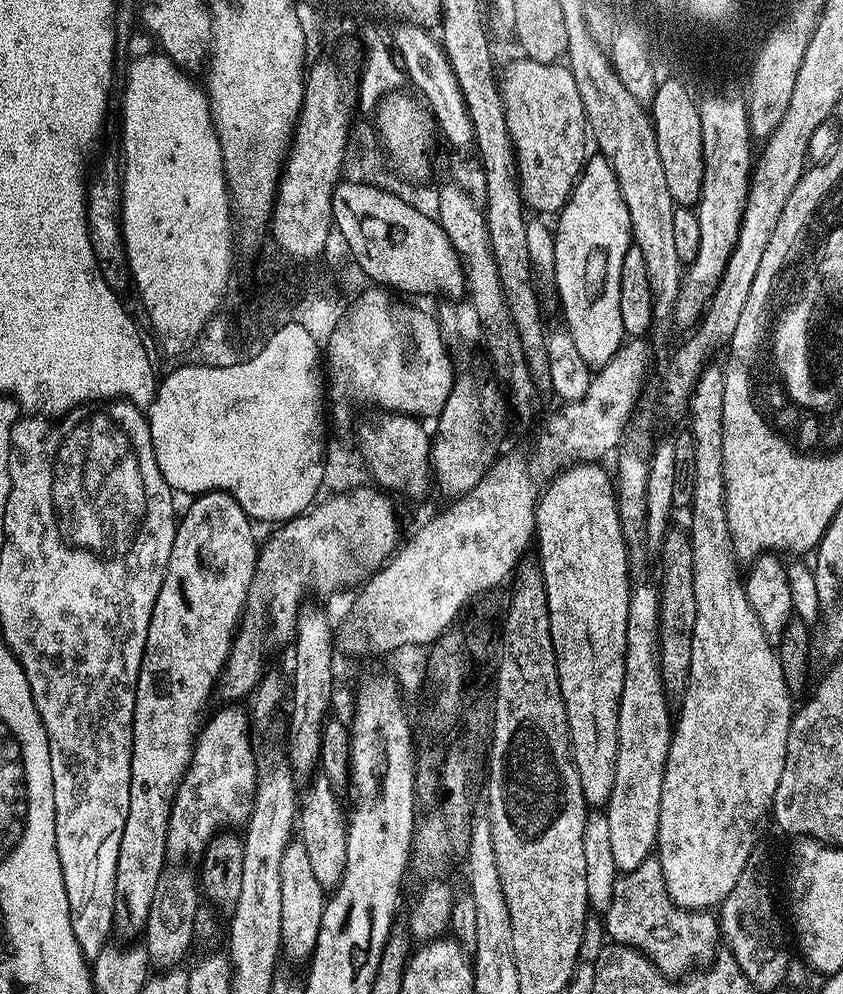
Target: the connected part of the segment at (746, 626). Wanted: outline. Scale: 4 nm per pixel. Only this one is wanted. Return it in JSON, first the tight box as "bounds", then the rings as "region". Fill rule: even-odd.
{"bounds":[655,367,794,910],"region":[[[705,367],[697,378],[696,386],[692,391],[690,403],[686,412],[692,415],[690,431],[694,442],[694,494],[690,505],[692,512],[692,553],[694,554],[694,606],[698,606],[698,614],[694,618],[694,646],[690,646],[690,678],[688,688],[684,691],[680,704],[680,716],[675,717],[672,729],[672,741],[668,747],[668,757],[662,778],[662,806],[658,818],[658,834],[656,835],[655,851],[662,866],[662,878],[666,882],[666,890],[670,898],[680,908],[689,910],[715,909],[734,890],[734,882],[742,878],[742,870],[746,870],[750,854],[757,847],[756,827],[763,822],[764,816],[769,815],[772,799],[778,790],[778,778],[782,778],[782,766],[786,766],[786,738],[790,734],[790,722],[794,711],[793,693],[789,692],[784,675],[779,651],[773,641],[762,630],[762,622],[758,614],[750,606],[741,584],[742,576],[736,573],[738,561],[732,551],[730,526],[726,522],[726,502],[724,501],[724,471],[722,470],[722,394],[724,393],[724,374],[719,367]]]}

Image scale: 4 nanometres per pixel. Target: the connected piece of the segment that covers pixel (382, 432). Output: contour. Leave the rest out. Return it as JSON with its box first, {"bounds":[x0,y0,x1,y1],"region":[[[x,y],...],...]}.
{"bounds":[358,413,431,498],"region":[[[387,413],[380,415],[379,420],[370,420],[358,430],[359,457],[371,479],[383,489],[396,493],[403,491],[412,498],[420,498],[431,489],[431,435],[422,428],[423,424],[417,417],[406,416],[400,413]]]}

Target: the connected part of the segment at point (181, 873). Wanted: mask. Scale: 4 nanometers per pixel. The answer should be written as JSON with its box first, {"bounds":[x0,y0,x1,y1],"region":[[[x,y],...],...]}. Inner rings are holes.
{"bounds":[142,866,200,970],"region":[[[168,866],[158,880],[154,890],[153,901],[150,904],[150,913],[147,914],[146,926],[142,933],[142,942],[147,950],[149,963],[162,970],[177,967],[186,954],[188,948],[191,949],[195,936],[193,934],[193,922],[197,910],[200,907],[200,888],[195,878],[184,869],[184,866]]]}

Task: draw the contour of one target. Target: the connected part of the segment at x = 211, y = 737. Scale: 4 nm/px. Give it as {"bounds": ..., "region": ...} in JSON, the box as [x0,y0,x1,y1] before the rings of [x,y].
{"bounds":[166,707,258,862],"region":[[[224,707],[228,708],[200,730],[188,769],[176,788],[166,834],[168,855],[176,862],[184,862],[187,856],[199,857],[219,832],[239,829],[248,823],[252,813],[258,756],[252,753],[252,740],[248,737],[250,716],[243,707]]]}

